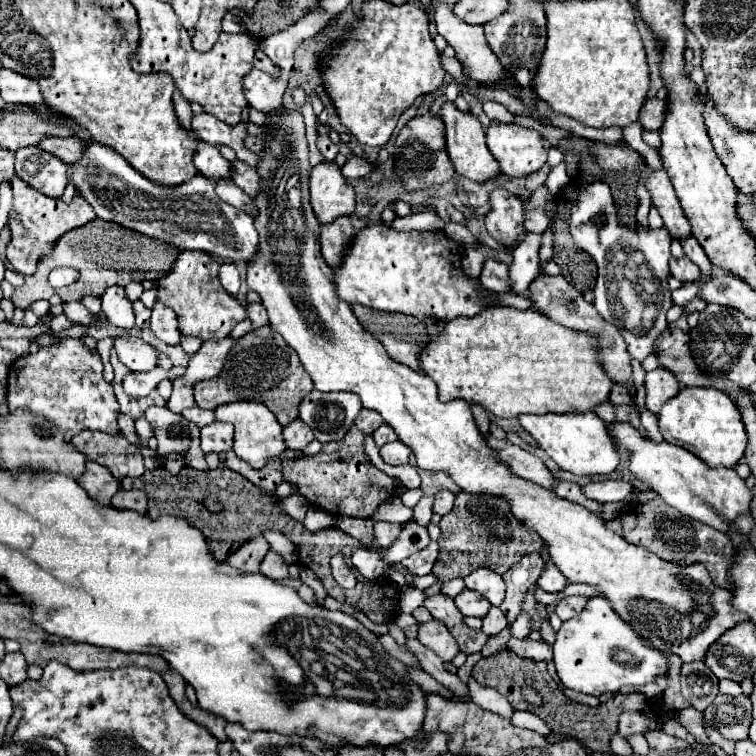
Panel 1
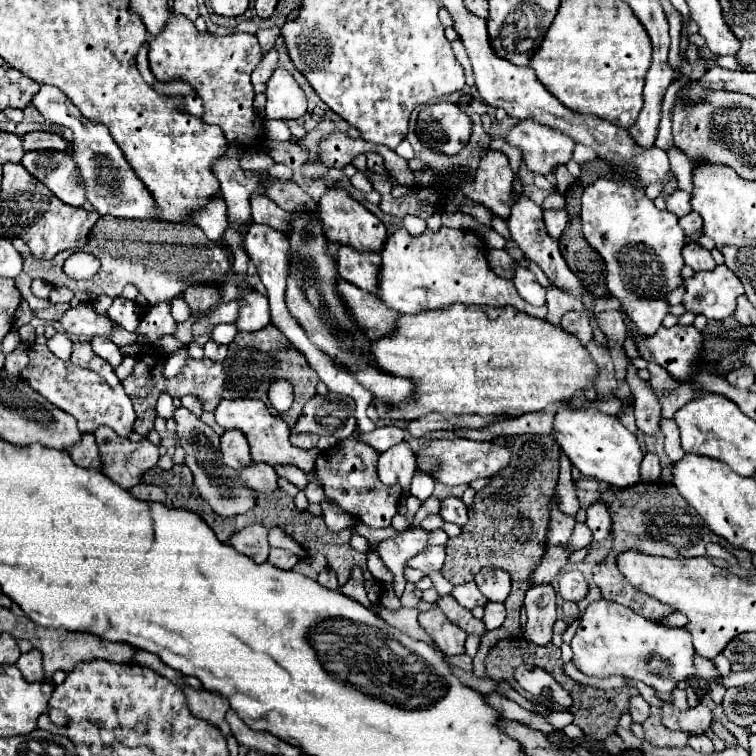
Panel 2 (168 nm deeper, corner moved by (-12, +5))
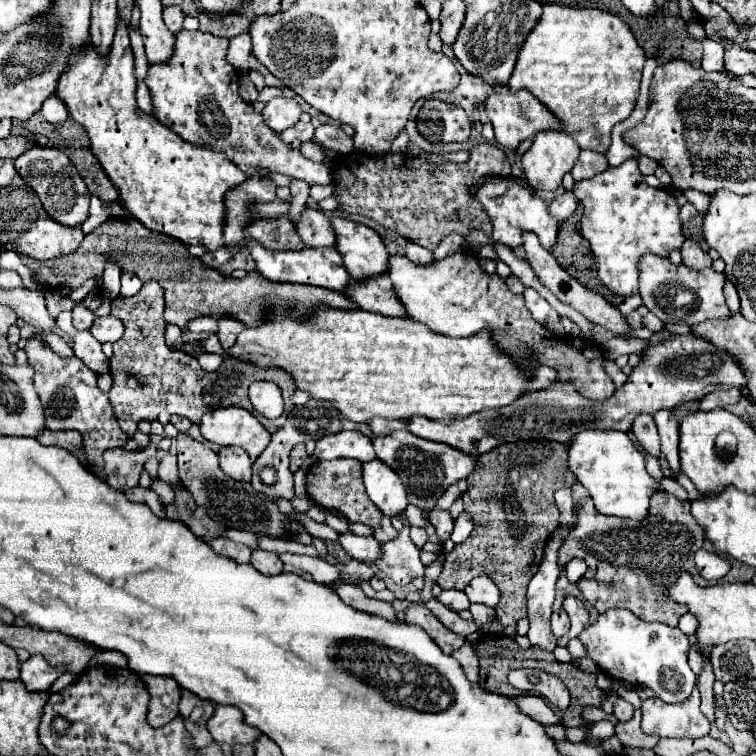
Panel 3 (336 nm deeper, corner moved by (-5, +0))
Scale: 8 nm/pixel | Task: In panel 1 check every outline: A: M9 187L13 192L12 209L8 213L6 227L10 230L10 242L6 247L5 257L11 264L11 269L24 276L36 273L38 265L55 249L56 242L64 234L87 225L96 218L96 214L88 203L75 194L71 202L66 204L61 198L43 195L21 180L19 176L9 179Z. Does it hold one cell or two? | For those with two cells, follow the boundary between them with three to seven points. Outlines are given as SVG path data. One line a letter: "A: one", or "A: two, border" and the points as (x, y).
A: one

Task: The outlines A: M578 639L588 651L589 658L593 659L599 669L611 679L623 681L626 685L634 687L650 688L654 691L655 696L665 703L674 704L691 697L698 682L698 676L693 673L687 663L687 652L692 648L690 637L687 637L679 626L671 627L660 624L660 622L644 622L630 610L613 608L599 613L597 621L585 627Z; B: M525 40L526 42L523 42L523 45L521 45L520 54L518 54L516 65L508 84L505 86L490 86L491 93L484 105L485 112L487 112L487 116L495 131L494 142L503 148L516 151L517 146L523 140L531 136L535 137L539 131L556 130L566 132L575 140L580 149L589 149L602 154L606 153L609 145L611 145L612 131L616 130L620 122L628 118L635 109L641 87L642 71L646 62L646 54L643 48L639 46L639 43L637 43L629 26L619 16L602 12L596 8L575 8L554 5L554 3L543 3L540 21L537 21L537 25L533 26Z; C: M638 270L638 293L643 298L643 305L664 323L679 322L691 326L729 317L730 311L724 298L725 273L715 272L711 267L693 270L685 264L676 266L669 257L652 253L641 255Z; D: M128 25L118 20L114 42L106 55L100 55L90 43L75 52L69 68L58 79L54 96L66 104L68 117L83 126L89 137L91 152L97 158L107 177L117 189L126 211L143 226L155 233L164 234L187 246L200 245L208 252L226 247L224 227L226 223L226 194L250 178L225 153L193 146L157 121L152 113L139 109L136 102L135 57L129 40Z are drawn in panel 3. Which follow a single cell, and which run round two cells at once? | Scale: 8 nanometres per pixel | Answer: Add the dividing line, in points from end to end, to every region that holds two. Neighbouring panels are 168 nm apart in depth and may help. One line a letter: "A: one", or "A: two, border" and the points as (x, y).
A: one
B: two, border (507, 85), (510, 90), (515, 91), (525, 88), (531, 93), (558, 120), (560, 130)
C: one
D: one

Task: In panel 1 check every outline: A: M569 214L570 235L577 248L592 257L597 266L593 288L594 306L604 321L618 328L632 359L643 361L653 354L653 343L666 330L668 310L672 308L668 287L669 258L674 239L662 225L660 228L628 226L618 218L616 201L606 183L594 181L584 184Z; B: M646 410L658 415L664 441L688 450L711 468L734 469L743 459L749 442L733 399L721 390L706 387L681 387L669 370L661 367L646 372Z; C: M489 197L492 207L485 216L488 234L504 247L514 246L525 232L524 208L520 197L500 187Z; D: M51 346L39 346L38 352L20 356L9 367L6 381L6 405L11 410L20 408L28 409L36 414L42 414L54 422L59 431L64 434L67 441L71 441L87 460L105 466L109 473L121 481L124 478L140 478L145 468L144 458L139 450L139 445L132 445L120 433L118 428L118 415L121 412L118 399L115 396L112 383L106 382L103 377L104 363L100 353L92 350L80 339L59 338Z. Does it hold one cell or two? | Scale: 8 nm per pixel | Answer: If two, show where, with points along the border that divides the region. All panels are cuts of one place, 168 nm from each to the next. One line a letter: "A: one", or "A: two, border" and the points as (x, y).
A: one
B: two, border (682, 388), (674, 397), (661, 406), (658, 415)
C: one
D: two, border (120, 434), (83, 429), (71, 440)

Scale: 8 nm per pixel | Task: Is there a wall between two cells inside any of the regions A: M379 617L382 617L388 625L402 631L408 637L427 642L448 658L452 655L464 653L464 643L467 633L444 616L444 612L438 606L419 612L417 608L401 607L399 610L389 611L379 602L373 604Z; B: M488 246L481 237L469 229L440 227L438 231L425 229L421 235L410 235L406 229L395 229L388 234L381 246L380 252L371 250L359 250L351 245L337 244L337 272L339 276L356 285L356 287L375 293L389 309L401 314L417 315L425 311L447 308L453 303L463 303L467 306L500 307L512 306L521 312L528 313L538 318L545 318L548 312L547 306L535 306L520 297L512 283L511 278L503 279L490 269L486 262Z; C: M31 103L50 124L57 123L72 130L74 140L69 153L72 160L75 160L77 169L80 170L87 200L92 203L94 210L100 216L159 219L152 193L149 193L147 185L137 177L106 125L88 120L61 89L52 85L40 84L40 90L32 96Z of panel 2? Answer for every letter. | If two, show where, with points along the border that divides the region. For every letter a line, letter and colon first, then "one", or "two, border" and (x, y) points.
A: two, border (419, 612), (417, 620), (420, 626), (437, 647)
B: two, border (379, 252), (380, 263), (376, 275), (375, 292)
C: one

